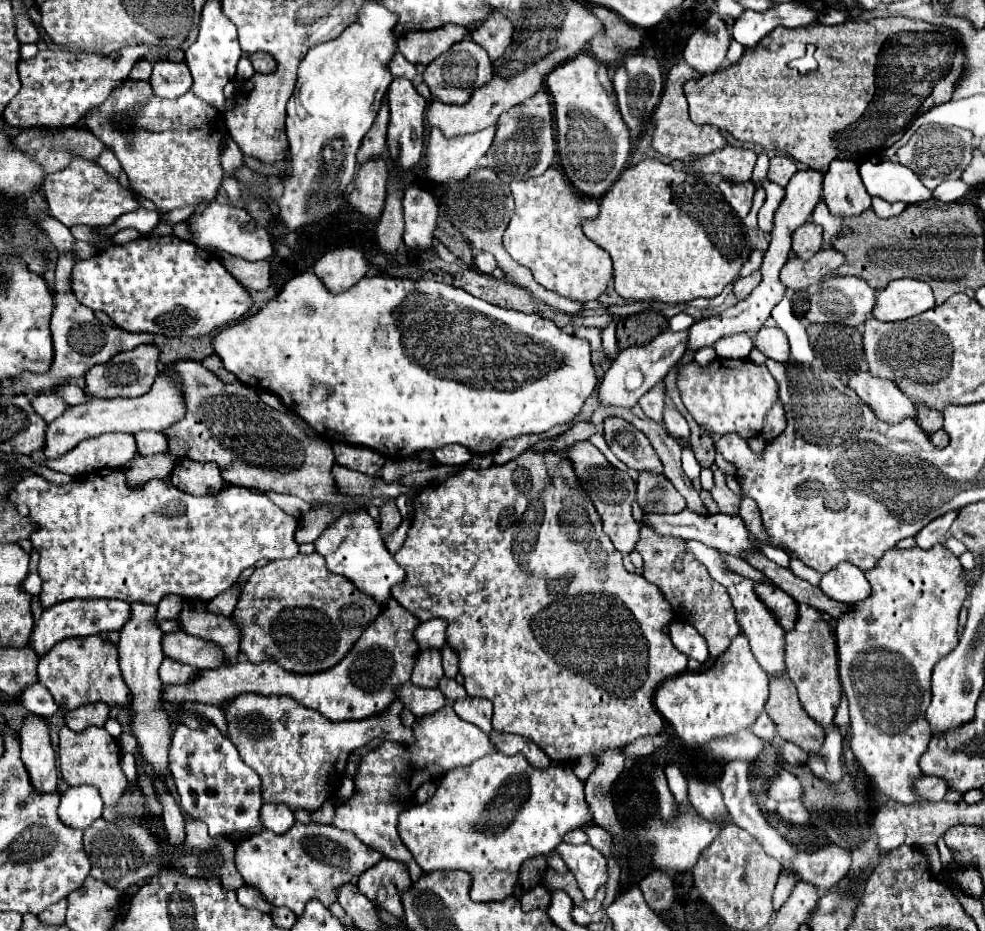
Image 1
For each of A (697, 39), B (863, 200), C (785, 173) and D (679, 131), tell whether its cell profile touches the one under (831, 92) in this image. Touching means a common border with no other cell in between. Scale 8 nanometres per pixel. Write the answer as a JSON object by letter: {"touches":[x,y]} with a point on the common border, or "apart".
{"A":{"touches":[712,73]},"B":{"touches":[841,159]},"C":{"touches":[785,154]},"D":{"touches":[688,110]}}

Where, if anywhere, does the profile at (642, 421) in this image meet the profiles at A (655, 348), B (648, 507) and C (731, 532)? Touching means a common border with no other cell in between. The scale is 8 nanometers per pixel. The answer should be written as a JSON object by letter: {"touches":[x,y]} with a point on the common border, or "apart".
{"A":{"touches":[618,406]},"B":{"touches":[676,489]},"C":{"touches":[696,512]}}

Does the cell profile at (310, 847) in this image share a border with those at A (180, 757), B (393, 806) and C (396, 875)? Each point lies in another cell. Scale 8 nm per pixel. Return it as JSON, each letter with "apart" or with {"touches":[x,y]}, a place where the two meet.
{"A":{"touches":[254,832]},"B":{"touches":[358,839]},"C":{"touches":[368,869]}}

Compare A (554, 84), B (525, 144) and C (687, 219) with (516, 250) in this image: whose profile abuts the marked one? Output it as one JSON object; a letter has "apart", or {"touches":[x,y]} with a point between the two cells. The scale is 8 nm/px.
{"A":{"touches":[574,186]},"B":{"touches":[532,176]},"C":{"touches":[594,241]}}

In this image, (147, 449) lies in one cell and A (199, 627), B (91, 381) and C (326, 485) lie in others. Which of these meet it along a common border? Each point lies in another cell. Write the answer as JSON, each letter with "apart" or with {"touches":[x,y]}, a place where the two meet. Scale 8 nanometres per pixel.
{"A":"apart","B":"apart","C":{"touches":[159,453]}}

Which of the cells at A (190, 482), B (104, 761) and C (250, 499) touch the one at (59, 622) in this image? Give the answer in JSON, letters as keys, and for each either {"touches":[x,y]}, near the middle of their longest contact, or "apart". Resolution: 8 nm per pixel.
{"A":"apart","B":"apart","C":{"touches":[90,598]}}

